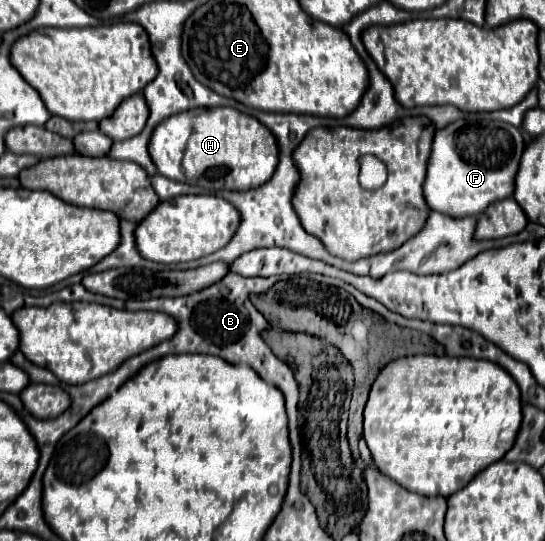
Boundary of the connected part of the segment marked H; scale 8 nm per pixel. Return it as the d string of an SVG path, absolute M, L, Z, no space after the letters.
M218 106L218 108L200 108L200 110L188 110L180 112L162 124L156 126L156 132L150 140L150 156L160 168L162 176L168 176L170 180L180 180L186 184L196 184L204 190L250 190L266 180L272 178L276 172L280 148L276 144L274 134L258 122L254 116L244 114L230 106Z

